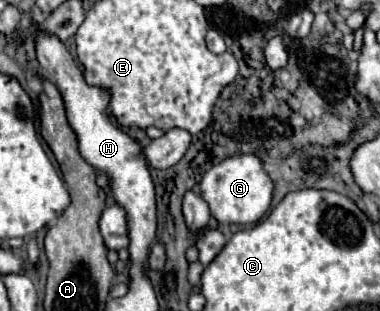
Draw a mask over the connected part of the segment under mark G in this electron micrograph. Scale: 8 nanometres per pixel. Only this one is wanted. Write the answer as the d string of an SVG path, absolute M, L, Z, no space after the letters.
M241 154L231 156L219 162L217 166L211 166L201 184L201 196L209 204L211 214L217 218L219 224L255 224L259 222L265 212L271 206L273 200L273 180L263 170L263 160L255 154Z

